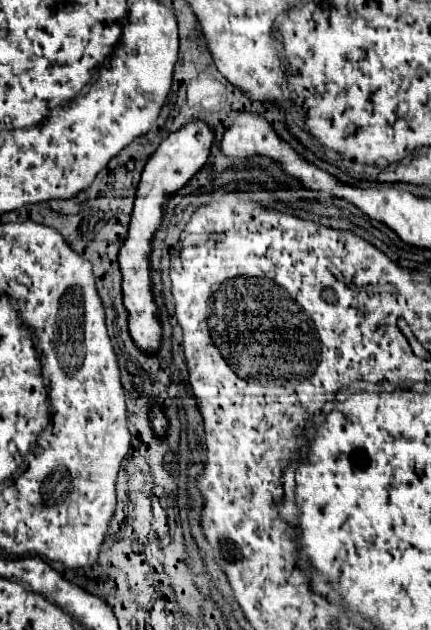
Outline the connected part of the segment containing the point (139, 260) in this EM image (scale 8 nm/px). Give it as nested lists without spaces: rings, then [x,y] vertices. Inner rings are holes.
[[[194,120],[182,126],[180,130],[168,134],[156,152],[148,158],[142,180],[136,192],[136,202],[134,202],[134,212],[130,220],[130,230],[124,240],[124,246],[120,250],[118,262],[122,268],[122,290],[124,290],[124,306],[128,310],[128,322],[130,322],[130,334],[136,342],[136,346],[144,352],[154,352],[160,346],[160,334],[162,328],[154,320],[156,306],[152,302],[152,292],[150,292],[150,272],[148,272],[148,254],[150,254],[150,240],[160,226],[162,210],[176,190],[186,186],[186,182],[204,166],[208,160],[210,148],[214,140],[214,130],[204,122],[204,120]]]

